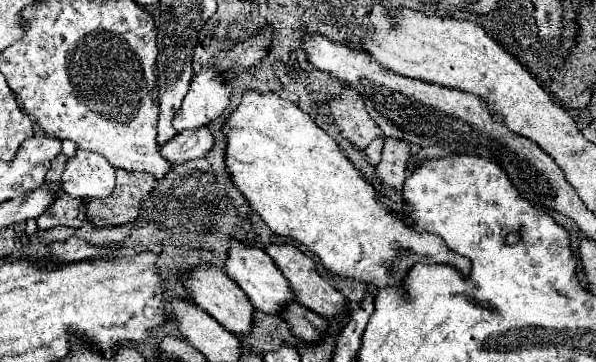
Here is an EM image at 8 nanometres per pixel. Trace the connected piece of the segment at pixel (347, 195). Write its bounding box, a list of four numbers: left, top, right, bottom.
[222,89,470,287]

